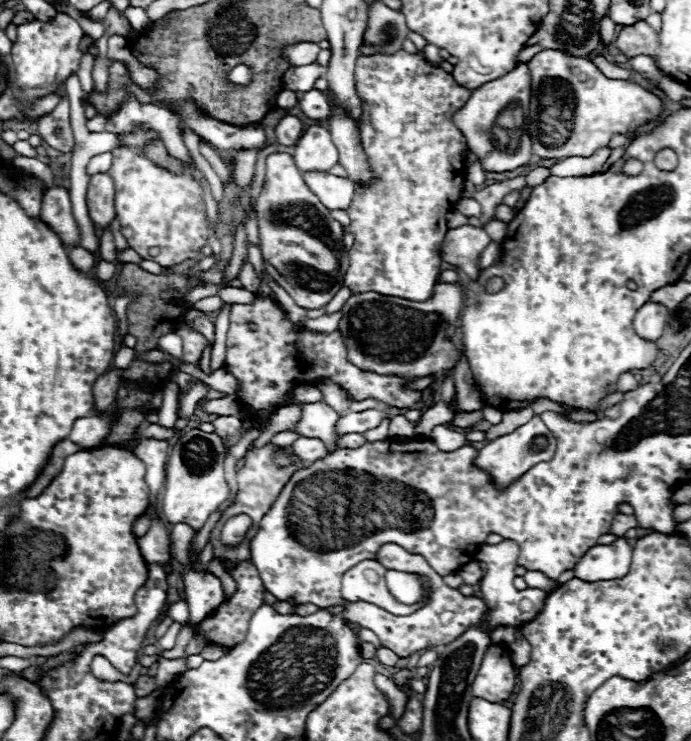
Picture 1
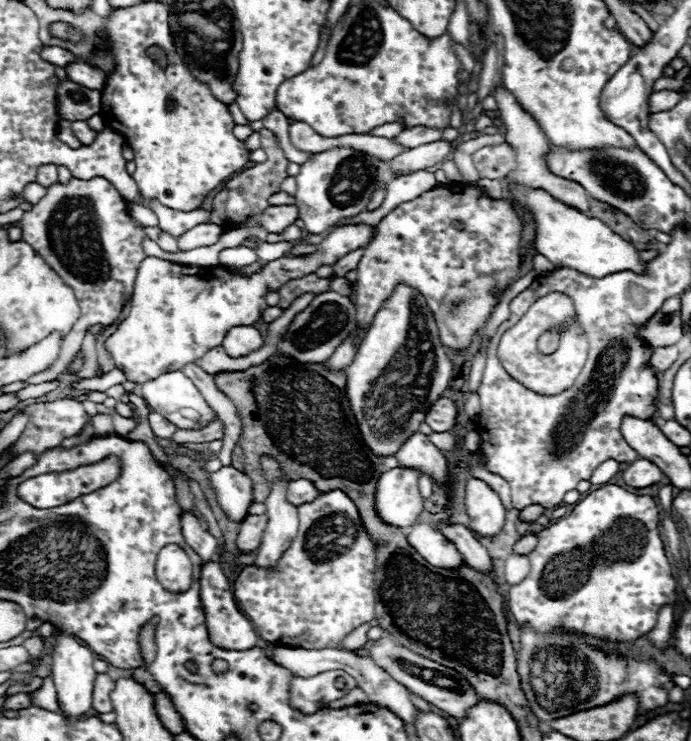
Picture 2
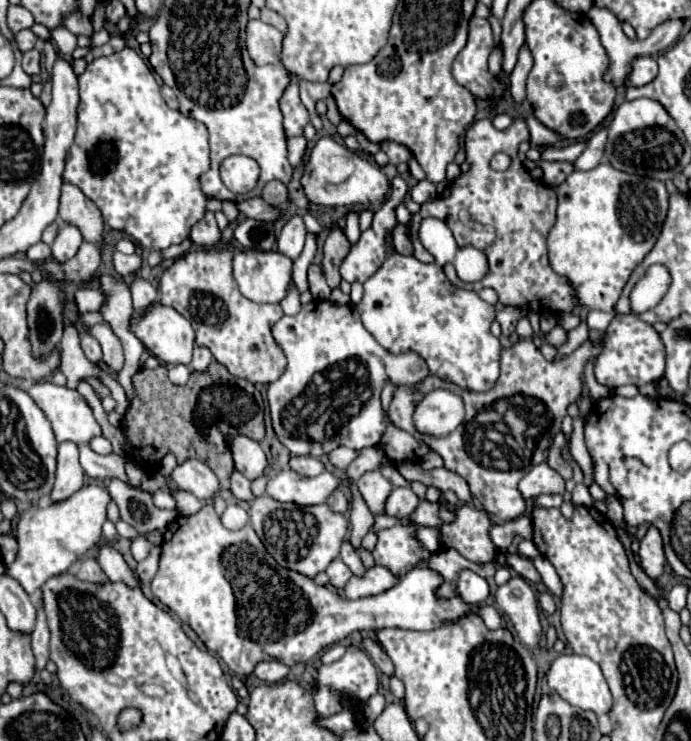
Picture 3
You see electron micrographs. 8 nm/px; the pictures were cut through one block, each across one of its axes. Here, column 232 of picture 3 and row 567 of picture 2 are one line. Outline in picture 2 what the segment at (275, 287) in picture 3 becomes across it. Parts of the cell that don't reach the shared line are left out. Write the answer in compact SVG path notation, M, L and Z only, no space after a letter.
M262 458L262 466L266 466L266 476L274 480L274 490L266 498L266 514L268 514L268 526L264 530L260 548L256 552L254 566L268 568L276 566L282 554L290 548L292 540L298 534L298 514L296 506L286 502L286 482L278 480L278 464L274 458Z

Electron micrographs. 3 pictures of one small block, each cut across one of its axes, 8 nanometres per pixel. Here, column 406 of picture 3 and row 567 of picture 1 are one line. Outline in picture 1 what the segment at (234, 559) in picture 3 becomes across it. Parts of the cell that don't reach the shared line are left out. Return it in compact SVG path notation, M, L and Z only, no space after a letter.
M618 538L612 544L592 546L572 568L576 578L586 582L596 580L616 580L628 574L632 562L632 546L628 540Z

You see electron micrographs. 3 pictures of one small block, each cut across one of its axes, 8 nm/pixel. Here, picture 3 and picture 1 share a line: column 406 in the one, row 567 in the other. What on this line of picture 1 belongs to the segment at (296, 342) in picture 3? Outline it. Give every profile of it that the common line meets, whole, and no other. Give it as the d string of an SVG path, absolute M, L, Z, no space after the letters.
M362 560L356 566L352 566L342 580L342 598L344 602L372 602L380 606L382 610L388 610L396 616L406 616L418 610L422 604L400 604L392 598L384 584L384 572L386 568L378 560Z

